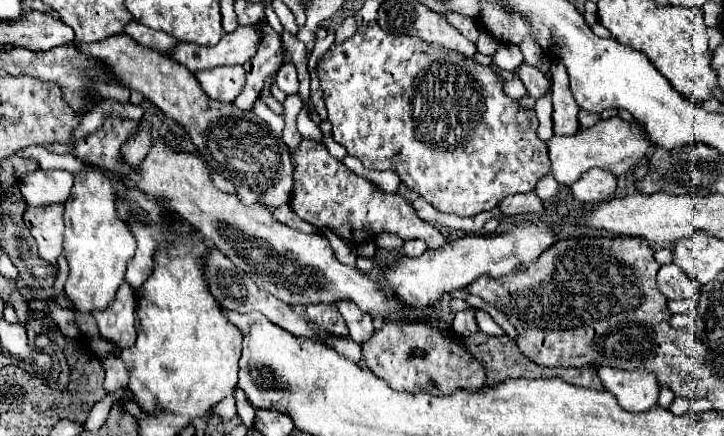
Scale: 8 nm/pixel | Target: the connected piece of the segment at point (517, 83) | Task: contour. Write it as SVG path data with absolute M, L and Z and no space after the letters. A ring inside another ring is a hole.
M514 76L512 80L504 82L504 92L510 96L510 98L526 98L528 96L528 90L526 86L522 84L522 80L518 76Z

